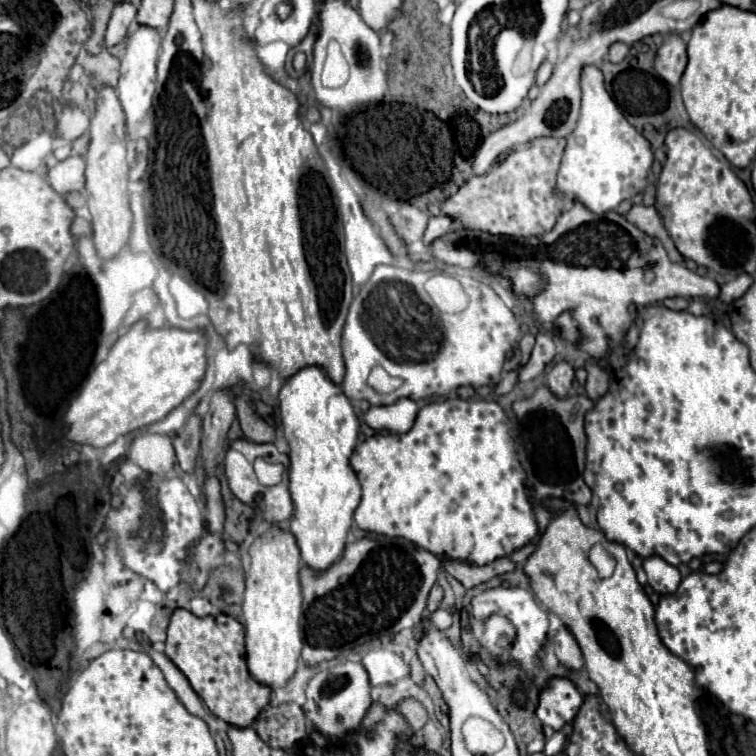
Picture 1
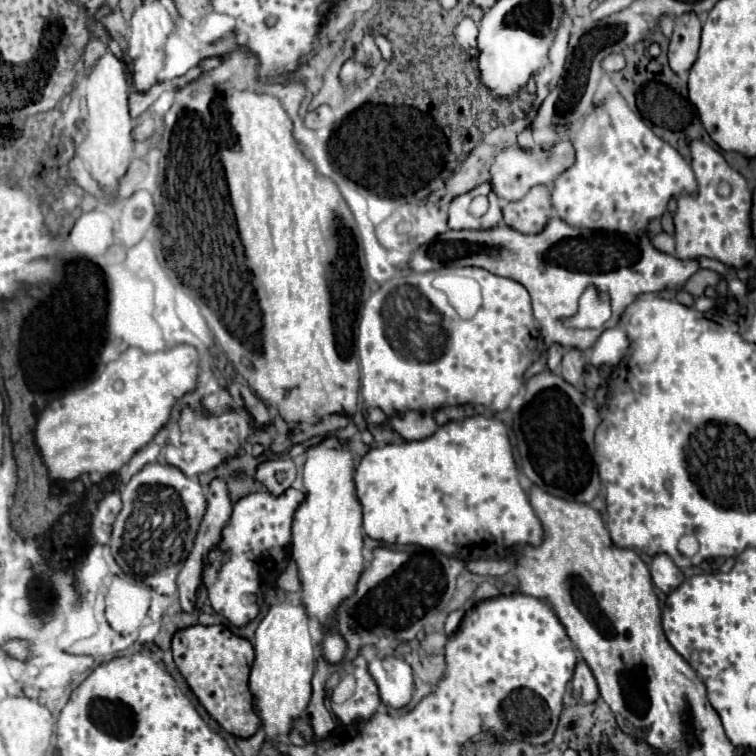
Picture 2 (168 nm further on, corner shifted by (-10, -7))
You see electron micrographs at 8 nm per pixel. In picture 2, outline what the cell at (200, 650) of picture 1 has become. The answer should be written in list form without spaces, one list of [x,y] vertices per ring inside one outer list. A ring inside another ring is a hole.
[[[194,624],[174,634],[172,652],[178,670],[198,696],[200,704],[226,732],[240,738],[250,738],[256,734],[262,720],[254,708],[254,696],[248,686],[248,674],[254,658],[250,640],[236,636],[228,626]]]

